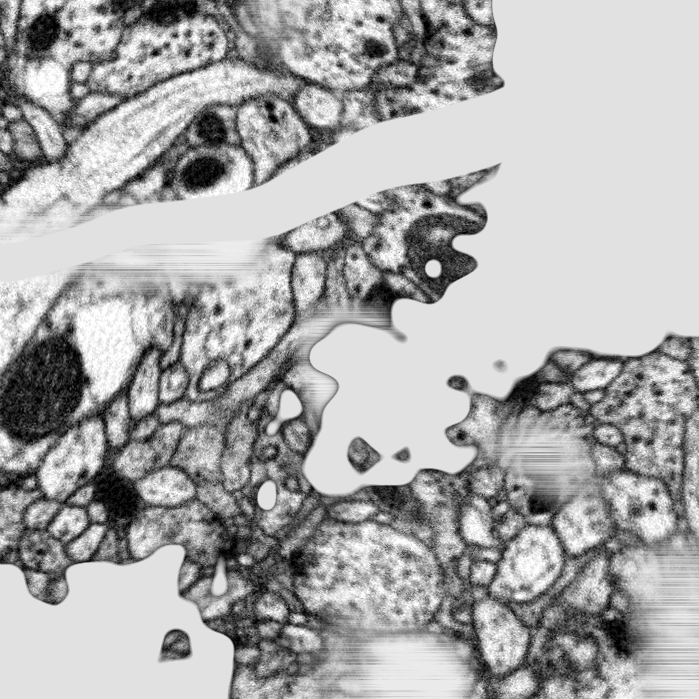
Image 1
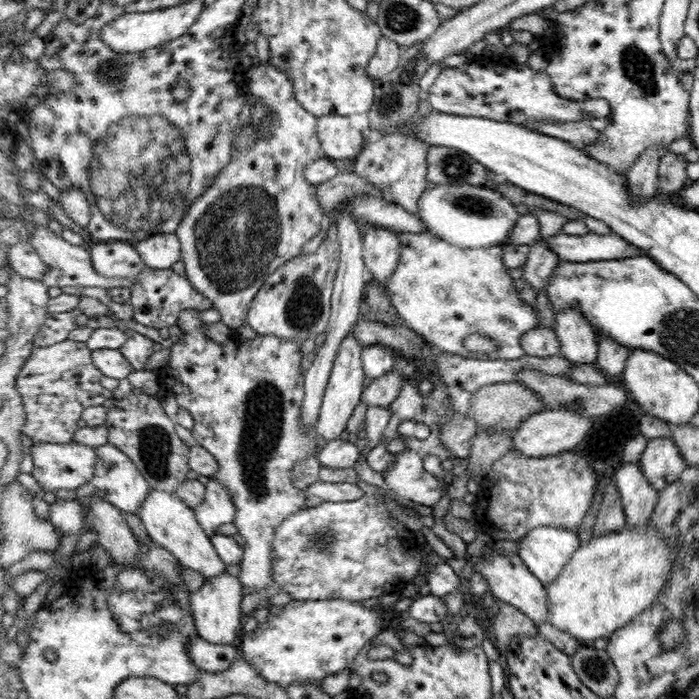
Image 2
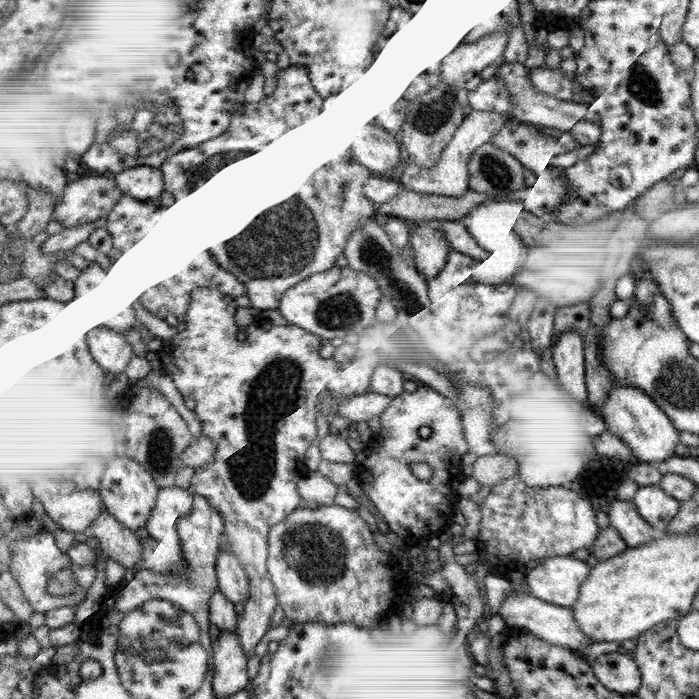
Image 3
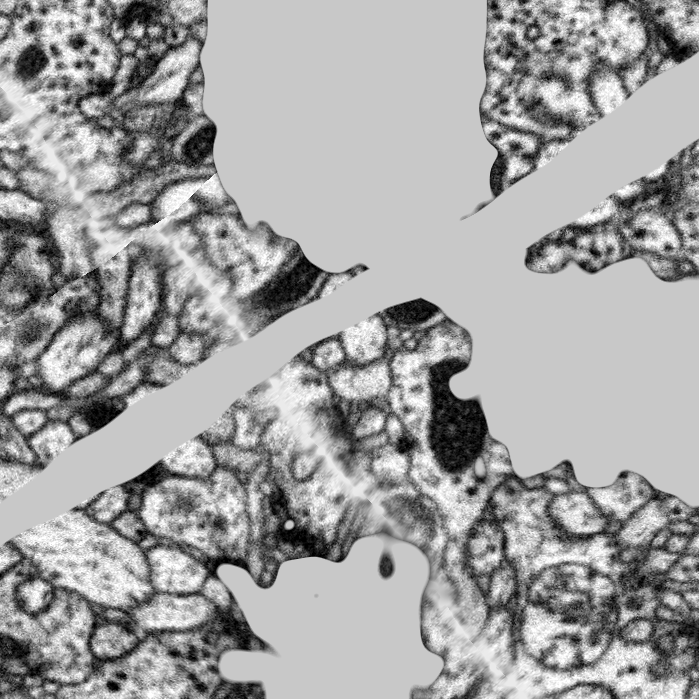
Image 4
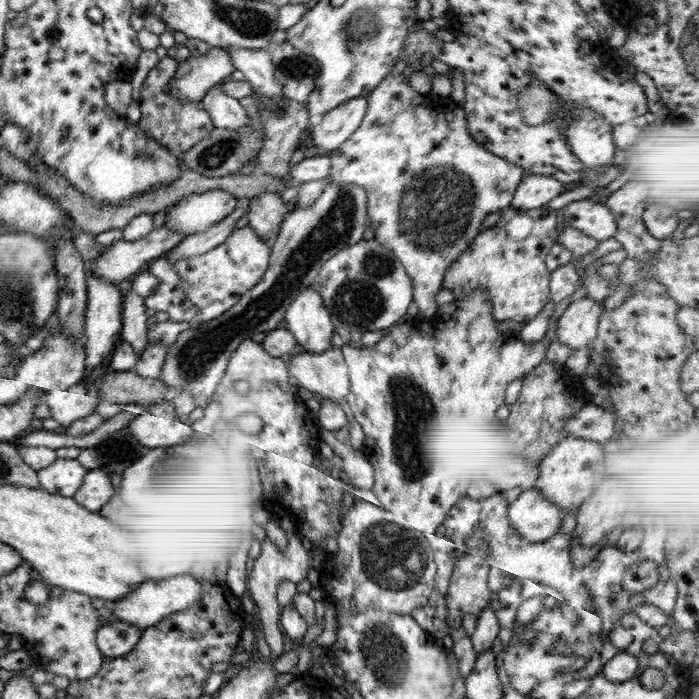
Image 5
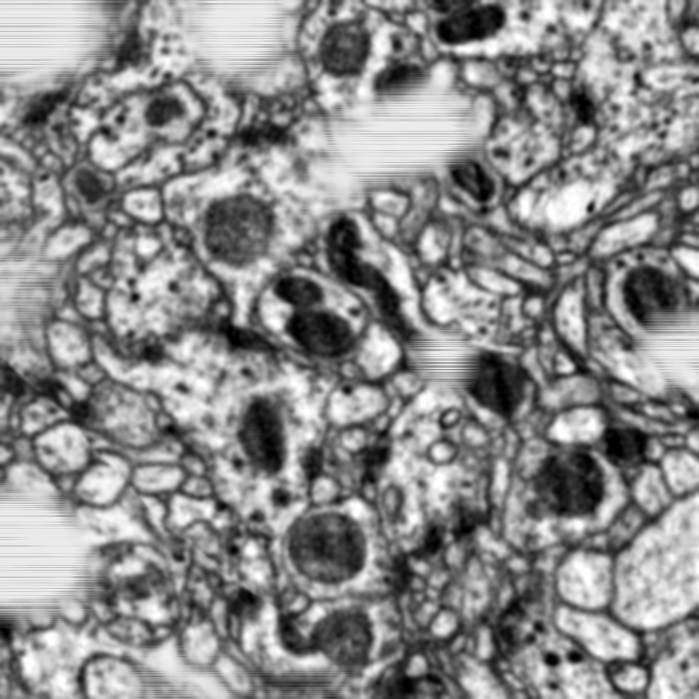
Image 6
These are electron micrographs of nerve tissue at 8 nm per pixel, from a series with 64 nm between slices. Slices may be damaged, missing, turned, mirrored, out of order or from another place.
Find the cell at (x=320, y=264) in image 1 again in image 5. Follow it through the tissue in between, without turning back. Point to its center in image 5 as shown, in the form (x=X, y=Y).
(x=265, y=213)

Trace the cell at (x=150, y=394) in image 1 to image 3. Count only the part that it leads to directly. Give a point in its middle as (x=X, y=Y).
(x=568, y=357)

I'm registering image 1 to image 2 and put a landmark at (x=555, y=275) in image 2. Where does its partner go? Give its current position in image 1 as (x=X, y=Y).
(x=166, y=293)

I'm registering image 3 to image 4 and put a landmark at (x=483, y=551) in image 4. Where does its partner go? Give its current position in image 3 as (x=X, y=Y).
(x=238, y=584)

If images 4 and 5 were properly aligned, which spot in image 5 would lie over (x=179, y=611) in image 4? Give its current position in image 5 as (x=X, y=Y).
(x=179, y=592)

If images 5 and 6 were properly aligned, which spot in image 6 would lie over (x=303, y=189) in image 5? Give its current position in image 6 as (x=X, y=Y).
(x=393, y=226)

